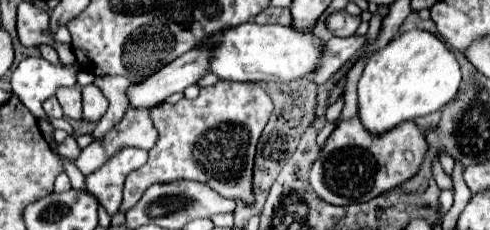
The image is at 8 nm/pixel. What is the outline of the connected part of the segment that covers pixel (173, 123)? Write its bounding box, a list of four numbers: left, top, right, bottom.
[119,81,273,211]

